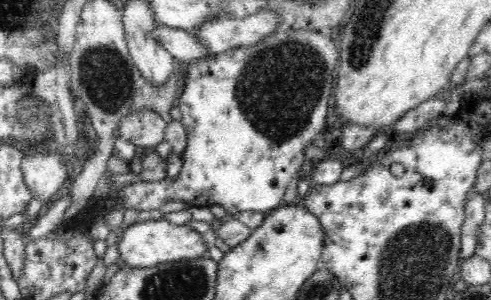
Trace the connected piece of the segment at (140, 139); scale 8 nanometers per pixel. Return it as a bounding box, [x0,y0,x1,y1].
[116,109,167,147]

